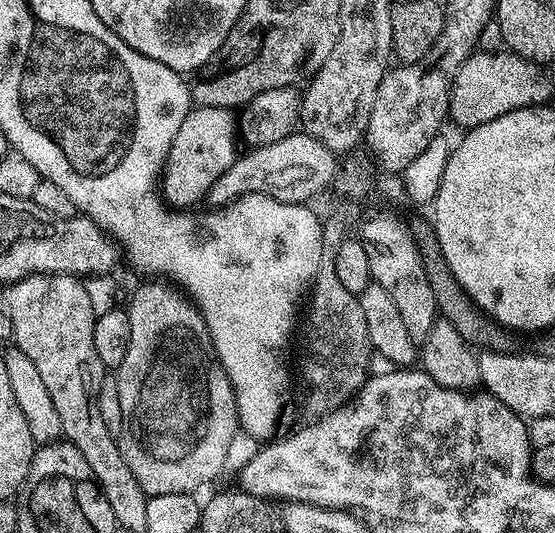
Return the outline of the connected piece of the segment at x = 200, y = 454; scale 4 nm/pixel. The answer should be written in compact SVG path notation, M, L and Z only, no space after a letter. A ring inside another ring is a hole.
M143 283L147 284L141 285L132 294L131 301L125 304L125 311L129 318L129 350L125 350L125 362L121 362L115 376L117 394L121 394L121 422L123 423L117 437L119 449L125 458L125 466L129 466L129 470L133 470L133 478L137 478L137 483L141 485L141 490L146 496L185 494L186 492L195 494L198 493L198 488L205 487L215 475L218 477L222 473L229 442L235 437L235 433L240 431L239 411L235 405L235 391L217 358L207 323L203 320L203 315L199 313L199 309L195 307L194 303L191 303L180 291L166 283Z

